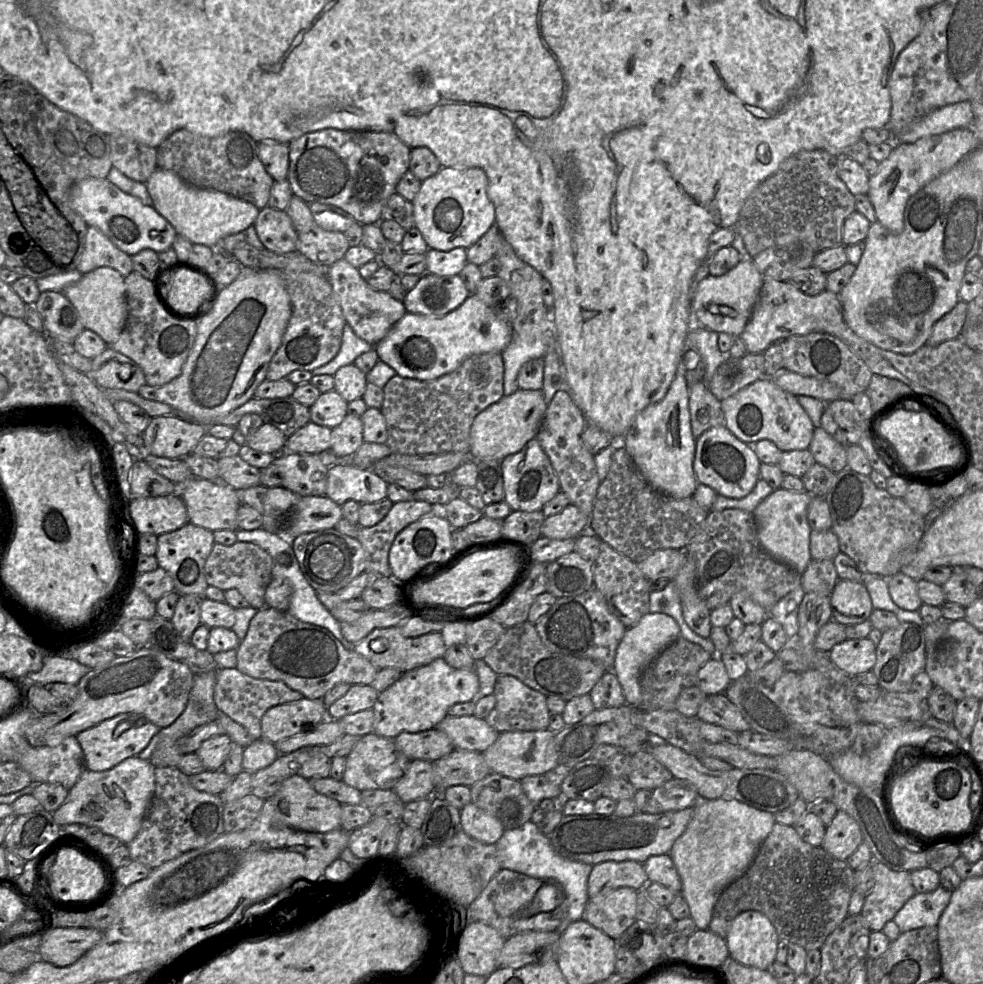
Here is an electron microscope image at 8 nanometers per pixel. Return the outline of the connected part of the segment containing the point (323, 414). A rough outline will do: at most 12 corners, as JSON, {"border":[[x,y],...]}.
{"border":[[334,389],[321,393],[310,409],[310,421],[334,428],[348,402]]}

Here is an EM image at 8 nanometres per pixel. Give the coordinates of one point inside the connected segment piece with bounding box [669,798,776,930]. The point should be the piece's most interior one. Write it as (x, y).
(722, 839)

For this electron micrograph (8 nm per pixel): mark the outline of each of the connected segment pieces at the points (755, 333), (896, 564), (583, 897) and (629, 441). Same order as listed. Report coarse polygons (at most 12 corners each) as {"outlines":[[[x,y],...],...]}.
{"outlines":[[[763,278],[740,338],[757,354],[843,321],[837,294]],[[848,467],[825,498],[865,576],[909,565],[925,516]],[[530,820],[505,829],[502,869],[558,883],[568,911],[562,934],[583,918],[593,865],[566,858]],[[684,341],[666,395],[620,439],[655,490],[692,496]]]}

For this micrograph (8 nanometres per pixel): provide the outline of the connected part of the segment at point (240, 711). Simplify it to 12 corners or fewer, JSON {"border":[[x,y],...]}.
{"border":[[217,670],[218,710],[263,739],[268,709],[303,697],[281,681]]}

